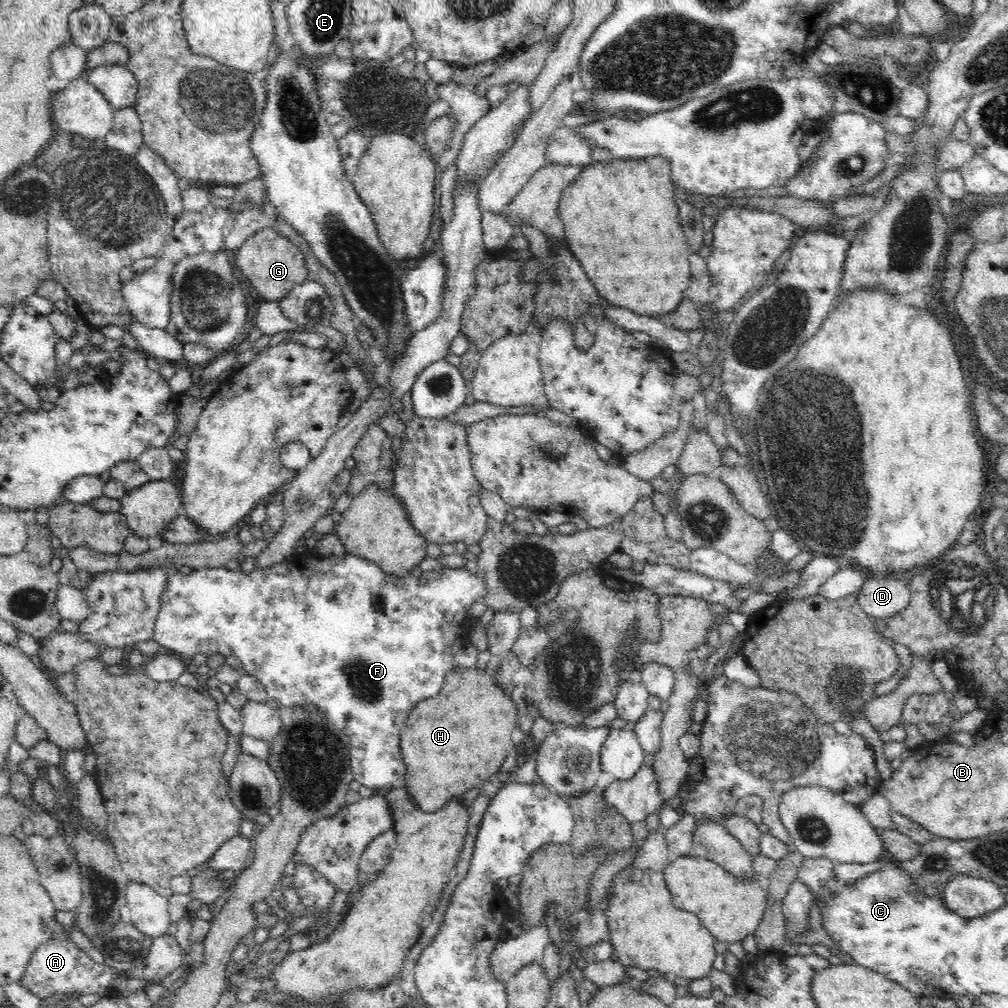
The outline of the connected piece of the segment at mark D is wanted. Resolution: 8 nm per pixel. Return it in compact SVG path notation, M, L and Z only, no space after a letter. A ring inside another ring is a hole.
M872 574L857 593L857 600L863 612L880 621L903 612L910 602L909 575Z

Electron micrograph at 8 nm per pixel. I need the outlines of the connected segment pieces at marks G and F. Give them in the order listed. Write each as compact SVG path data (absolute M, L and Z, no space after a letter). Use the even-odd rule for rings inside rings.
M272 226L258 230L246 239L236 252L236 263L264 301L279 301L309 278L303 253Z
M308 554L291 555L285 561L263 569L254 569L249 574L241 570L232 571L226 567L193 569L189 574L179 570L171 574L166 581L164 594L161 596L161 609L155 623L153 640L160 644L166 653L178 653L184 658L194 658L202 653L221 655L224 658L234 656L240 660L248 675L255 676L267 690L268 696L280 702L282 707L309 706L324 714L328 722L332 722L350 738L351 769L355 779L375 792L383 793L405 780L406 766L400 750L401 734L405 728L408 714L417 702L424 698L436 696L443 688L444 681L450 670L456 665L454 657L463 648L462 642L420 642L420 640L438 640L440 636L454 636L460 620L466 618L466 610L486 596L484 581L477 574L470 573L467 568L442 568L432 571L420 571L419 574L393 576L386 574L376 563L360 558L354 554L335 557L314 558Z

